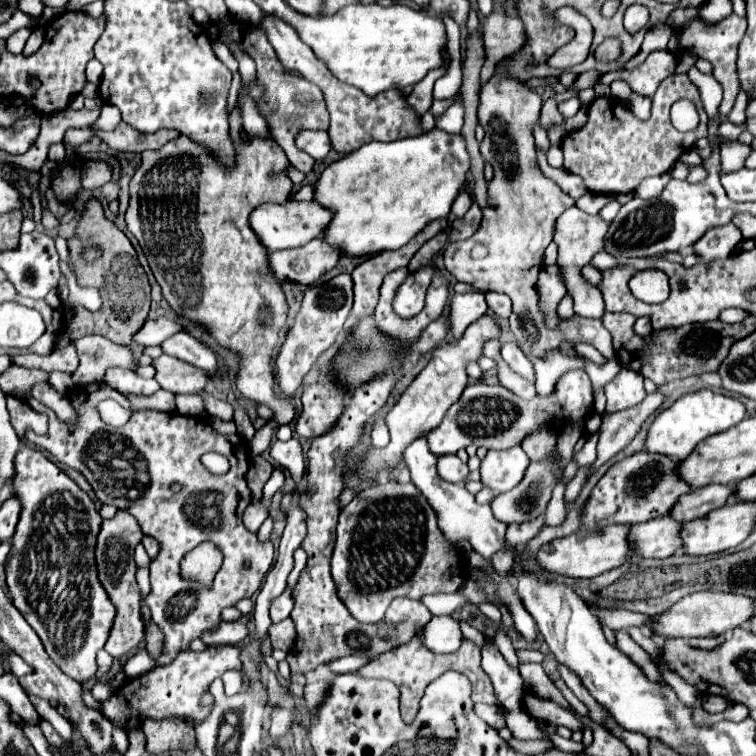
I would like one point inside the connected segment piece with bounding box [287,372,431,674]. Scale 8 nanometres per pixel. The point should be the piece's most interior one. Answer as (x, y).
(325, 631)

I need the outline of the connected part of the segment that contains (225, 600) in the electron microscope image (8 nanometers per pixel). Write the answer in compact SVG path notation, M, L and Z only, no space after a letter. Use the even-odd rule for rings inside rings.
M105 382L81 386L75 390L73 406L79 412L79 426L73 432L69 432L47 406L34 398L27 399L27 404L33 410L49 416L49 432L45 436L27 432L25 438L29 442L33 442L35 446L47 450L57 462L79 470L87 478L87 482L93 486L97 498L103 504L109 504L109 500L111 500L111 504L117 506L119 510L133 514L137 518L143 534L159 540L161 552L151 562L151 594L147 596L147 606L151 608L153 622L163 632L163 648L161 648L161 656L157 658L157 664L169 664L173 660L173 656L177 656L179 650L189 648L189 642L193 638L199 638L201 632L219 624L219 620L221 620L219 614L225 606L233 606L237 600L251 598L257 592L263 576L271 568L273 544L269 540L259 542L257 532L249 532L243 524L243 510L251 504L251 496L253 496L251 488L247 490L247 478L245 478L247 470L249 470L247 442L243 442L243 440L233 442L235 440L233 436L219 434L209 422L205 424L201 418L183 416L177 412L155 412L155 410L133 412L125 426L111 428L111 426L105 426L105 422L99 418L99 410L97 410L97 404L105 398L113 398L123 408L129 408L129 402L125 400L125 396L119 394L117 390L113 390L111 386L107 386ZM121 438L125 438L127 444L133 446L133 450L121 450ZM209 450L215 450L229 460L231 468L227 474L211 474L201 464L199 458ZM201 542L213 542L223 552L223 566L215 576L215 586L203 586L201 582L193 582L193 580L187 580L181 576L179 564L181 564L183 556L187 552L191 552L195 546L199 546ZM243 560L251 560L249 570L243 568Z

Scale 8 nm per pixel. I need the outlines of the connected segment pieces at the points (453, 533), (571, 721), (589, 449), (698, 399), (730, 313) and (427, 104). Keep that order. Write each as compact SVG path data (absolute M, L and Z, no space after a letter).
M425 438L413 442L405 450L405 464L411 470L413 484L421 490L421 494L427 498L431 508L437 514L439 528L447 540L447 544L455 546L461 540L467 540L475 552L479 552L483 558L491 558L499 548L505 546L505 524L495 520L489 504L477 504L473 494L465 490L461 484L449 484L437 474L437 456L433 456L425 444Z
M533 694L525 696L525 708L535 720L543 720L543 722L551 722L551 724L563 724L571 730L579 730L579 726L583 726L579 716L573 710L563 708L551 700L541 700Z
M597 430L597 432L593 432L593 434L589 434L583 448L579 451L574 453L571 461L577 462L579 467L585 466L587 464L592 464L597 457L597 442L599 437L599 432L601 430Z
M707 388L689 392L689 394L683 394L681 398L677 398L667 410L663 410L661 414L655 416L655 420L647 432L647 438L645 438L645 450L651 454L661 454L661 456L667 456L667 458L679 462L685 456L689 456L689 452L697 446L697 442L705 440L707 436L713 436L713 434L719 434L719 432L725 432L725 430L737 426L743 418L745 418L745 406L735 398L715 394Z
M727 310L727 312L723 312L721 316L719 316L719 320L721 322L729 322L729 324L733 324L733 322L741 322L741 320L745 320L747 316L751 316L751 312L747 312L747 310Z
M447 50L443 54L445 54L445 58L443 58L445 66L441 64L441 68L435 68L433 72L429 72L425 76L425 80L421 80L421 84L415 84L413 92L409 94L409 104L413 104L413 108L417 108L417 112L421 112L421 114L425 114L433 104L433 84L435 84L435 80L441 78L451 66L451 54Z

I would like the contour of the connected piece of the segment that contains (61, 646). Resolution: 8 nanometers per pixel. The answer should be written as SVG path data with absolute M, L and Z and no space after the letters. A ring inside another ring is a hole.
M21 446L15 456L15 478L13 478L15 496L21 502L21 522L17 522L11 552L5 562L5 574L7 574L7 586L9 596L13 600L13 606L25 616L25 620L35 628L41 642L45 644L45 650L49 652L51 660L71 678L77 682L87 680L97 672L95 654L103 648L109 628L113 624L115 608L105 596L105 590L101 588L97 580L95 570L95 538L101 526L101 516L93 504L93 500L65 474L61 472L51 460L47 460L39 450L33 450L29 446ZM63 490L69 490L81 504L85 512L87 530L83 536L81 548L81 560L75 558L75 576L71 578L71 586L67 584L65 590L61 590L61 566L59 562L51 562L51 532L49 532L49 520L43 520L45 514L45 500L47 496L53 500L63 500Z

